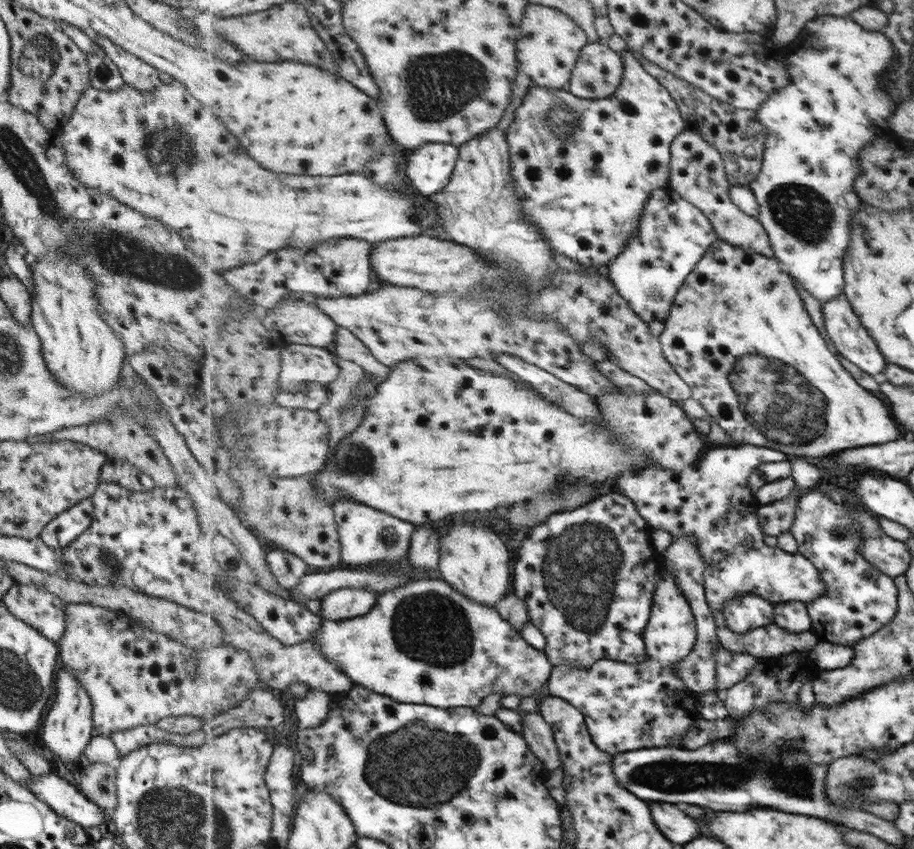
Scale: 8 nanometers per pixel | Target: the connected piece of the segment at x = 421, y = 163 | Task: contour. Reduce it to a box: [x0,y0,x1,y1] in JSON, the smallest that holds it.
[406,143,460,197]

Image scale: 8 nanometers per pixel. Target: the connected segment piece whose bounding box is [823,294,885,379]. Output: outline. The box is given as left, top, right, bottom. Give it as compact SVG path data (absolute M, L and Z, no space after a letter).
M843 294L836 299L826 302L823 306L823 318L825 318L825 326L829 333L828 339L833 341L833 346L837 352L843 354L847 360L854 362L865 372L868 372L869 376L878 379L877 374L883 372L885 360L879 354L875 342L871 340L871 336L867 332L868 328L865 328L865 325L861 324L862 320L857 316L856 310L850 304L848 296Z

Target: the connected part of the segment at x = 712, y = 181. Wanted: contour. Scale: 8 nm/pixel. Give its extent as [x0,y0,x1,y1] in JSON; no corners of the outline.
[670,130,775,257]

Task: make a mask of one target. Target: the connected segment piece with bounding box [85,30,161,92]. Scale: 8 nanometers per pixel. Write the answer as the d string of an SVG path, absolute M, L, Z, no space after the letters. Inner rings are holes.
M89 30L85 31L85 34L99 45L101 54L115 64L124 84L143 92L144 90L152 90L152 88L154 90L161 83L155 68L145 64L145 61L142 61L139 57L125 52L121 47L100 34L94 34Z

